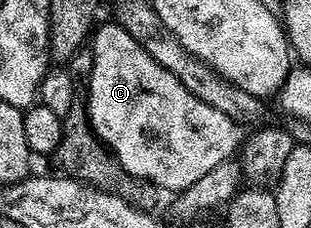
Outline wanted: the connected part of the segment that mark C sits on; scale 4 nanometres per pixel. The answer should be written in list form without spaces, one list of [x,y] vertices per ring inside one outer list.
[[[109,21],[101,27],[102,24],[92,35],[94,64],[88,76],[88,114],[94,134],[114,152],[125,171],[132,173],[137,180],[148,180],[163,192],[177,193],[200,181],[204,173],[227,162],[233,156],[230,154],[239,150],[239,124],[212,105],[198,100],[168,69],[157,64],[119,23]]]

